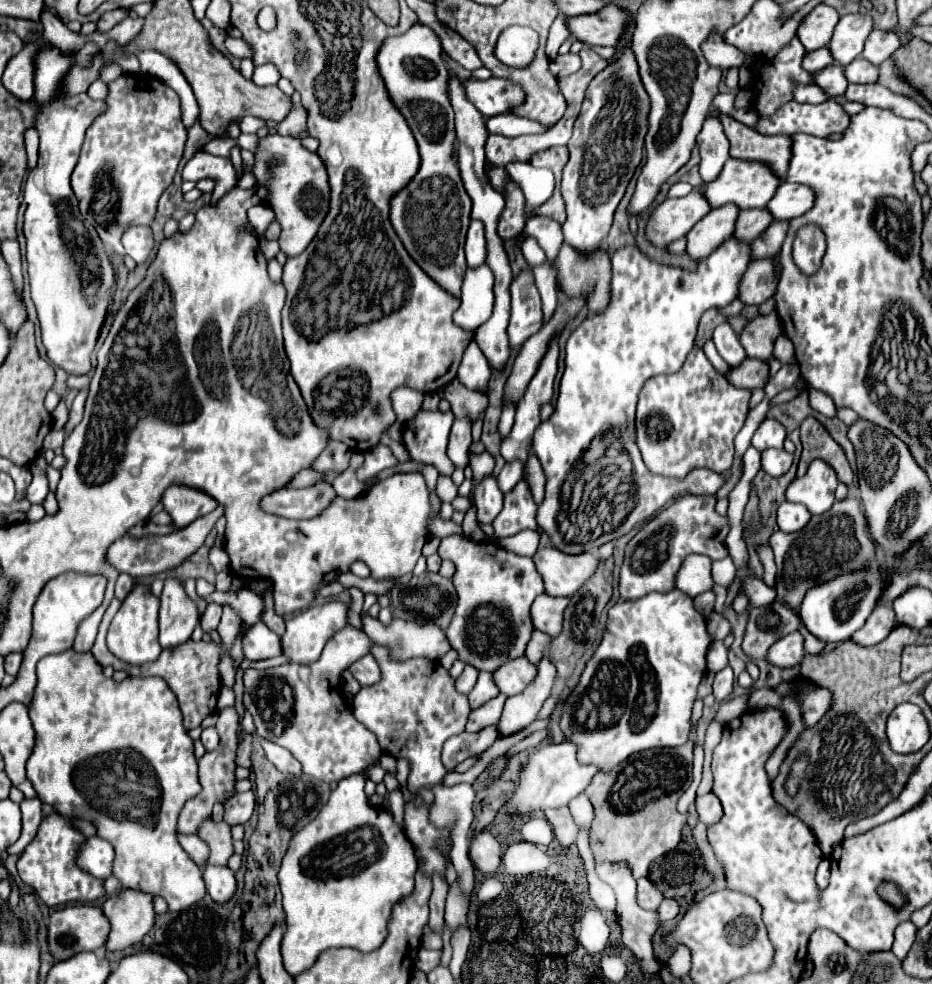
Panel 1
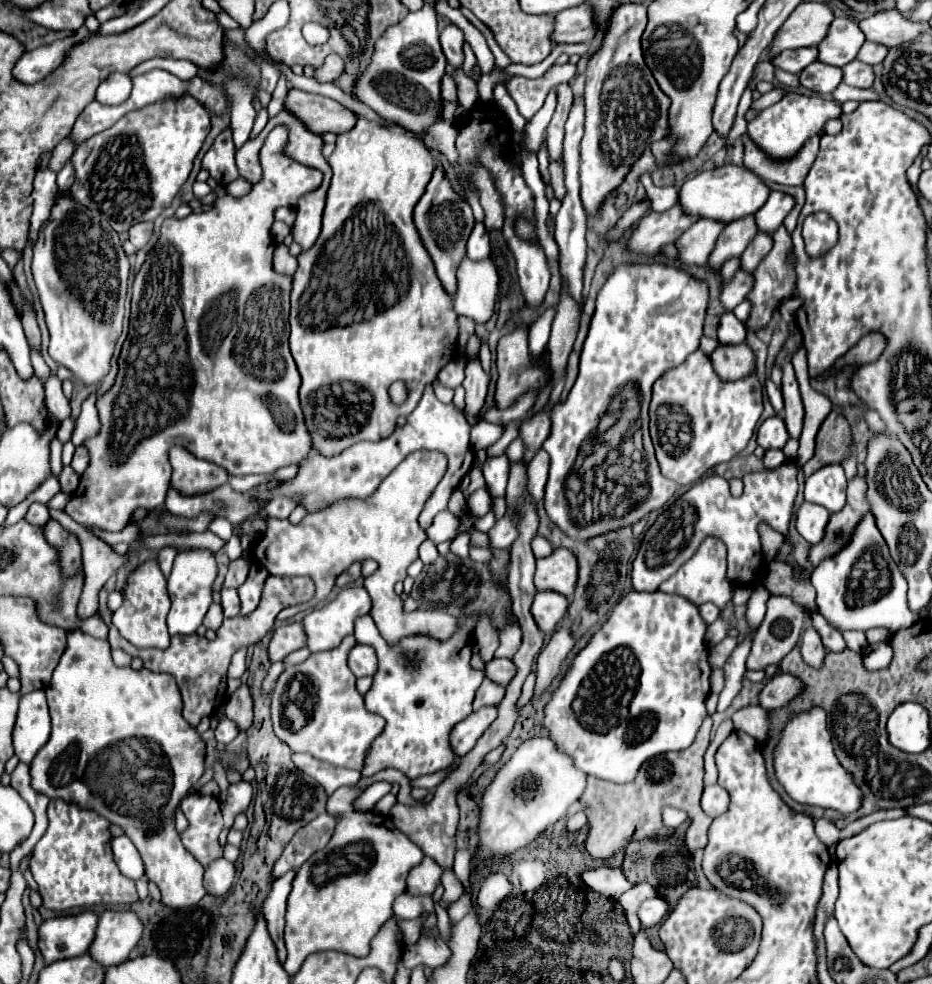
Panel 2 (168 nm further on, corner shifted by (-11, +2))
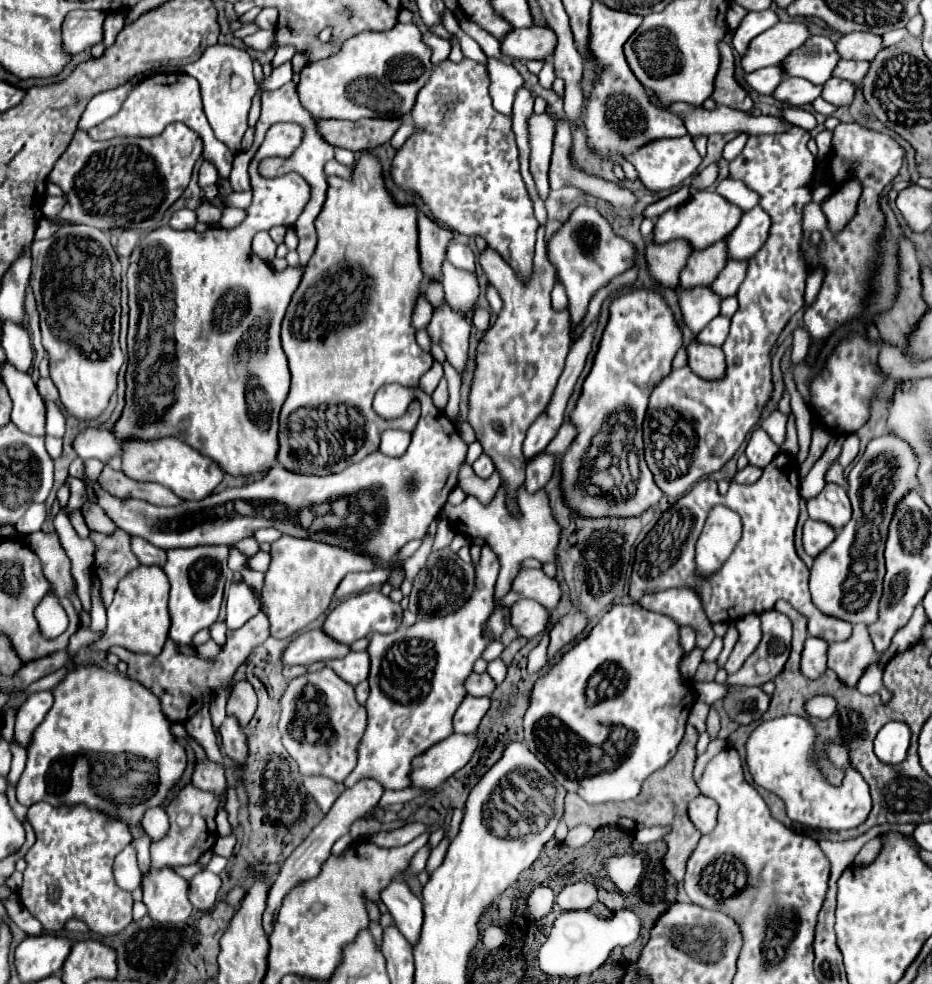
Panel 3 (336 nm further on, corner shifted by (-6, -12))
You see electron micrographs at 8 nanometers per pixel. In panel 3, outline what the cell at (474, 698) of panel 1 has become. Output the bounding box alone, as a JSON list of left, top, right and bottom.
[454,696,490,734]

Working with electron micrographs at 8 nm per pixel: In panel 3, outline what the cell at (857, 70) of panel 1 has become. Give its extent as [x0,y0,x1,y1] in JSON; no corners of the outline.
[822,78,856,106]

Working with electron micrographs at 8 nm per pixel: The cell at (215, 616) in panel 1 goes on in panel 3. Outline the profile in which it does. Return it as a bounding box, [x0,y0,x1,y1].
[226,584,258,630]

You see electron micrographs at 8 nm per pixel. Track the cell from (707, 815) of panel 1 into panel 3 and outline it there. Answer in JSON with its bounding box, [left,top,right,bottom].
[688,794,718,834]

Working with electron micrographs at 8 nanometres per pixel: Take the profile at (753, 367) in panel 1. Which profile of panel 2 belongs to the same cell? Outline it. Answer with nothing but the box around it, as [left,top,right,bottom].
[709,344,755,380]

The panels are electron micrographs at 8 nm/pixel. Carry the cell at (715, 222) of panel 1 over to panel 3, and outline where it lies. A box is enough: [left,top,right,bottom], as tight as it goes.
[646,240,690,286]

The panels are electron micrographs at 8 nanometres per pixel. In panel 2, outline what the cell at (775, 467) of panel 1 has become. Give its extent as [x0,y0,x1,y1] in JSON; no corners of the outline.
[763,450,785,470]

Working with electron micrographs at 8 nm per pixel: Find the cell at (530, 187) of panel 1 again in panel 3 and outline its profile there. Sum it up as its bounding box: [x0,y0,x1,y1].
[538,60,554,90]

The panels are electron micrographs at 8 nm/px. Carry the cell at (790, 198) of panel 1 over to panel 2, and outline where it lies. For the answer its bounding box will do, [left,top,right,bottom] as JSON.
[755,192,795,234]

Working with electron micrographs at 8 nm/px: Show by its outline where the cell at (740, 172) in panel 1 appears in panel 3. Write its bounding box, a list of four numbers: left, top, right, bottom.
[654,190,742,250]

